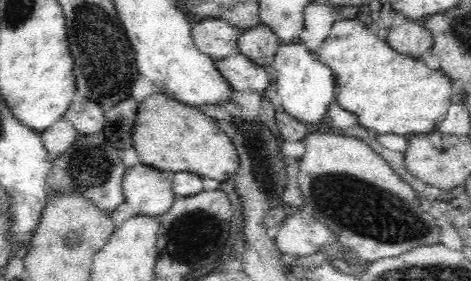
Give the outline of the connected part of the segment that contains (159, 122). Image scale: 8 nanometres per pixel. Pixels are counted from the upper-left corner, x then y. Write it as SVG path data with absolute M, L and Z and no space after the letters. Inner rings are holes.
M158 91L139 102L135 126L133 126L132 146L139 153L140 162L165 172L190 172L203 178L212 178L220 183L234 178L238 170L238 152L230 139L231 135L217 120L209 117L199 108L179 104Z

